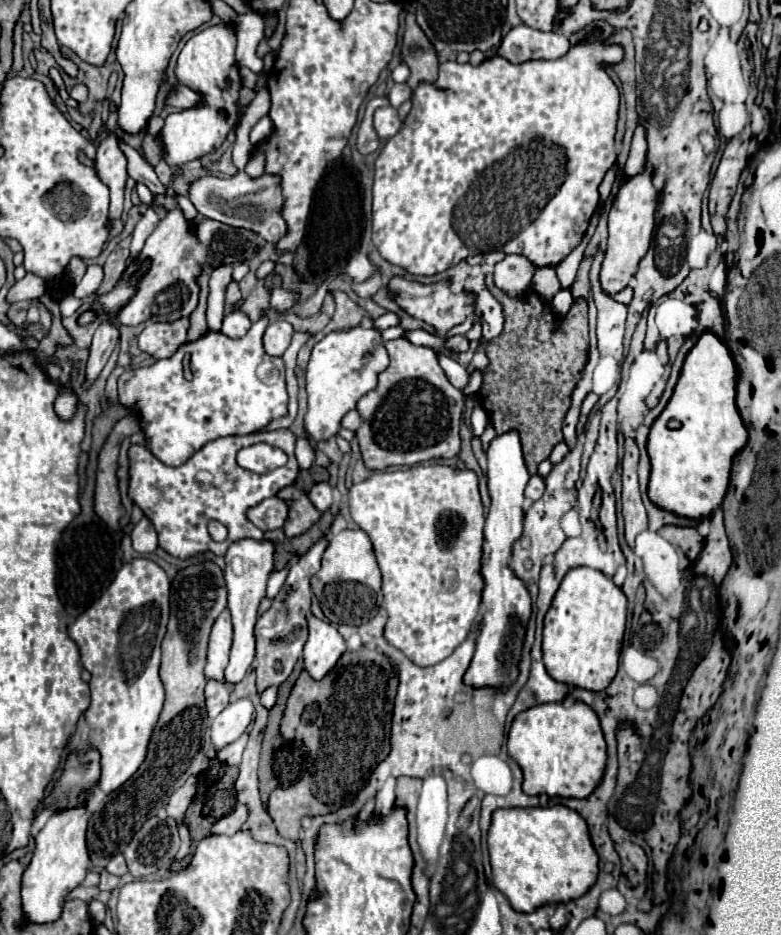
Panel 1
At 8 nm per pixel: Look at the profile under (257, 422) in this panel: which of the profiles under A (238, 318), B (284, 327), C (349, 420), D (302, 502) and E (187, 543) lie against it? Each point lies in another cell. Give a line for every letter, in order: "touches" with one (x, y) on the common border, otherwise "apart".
A: touches (235, 338)
B: touches (262, 341)
C: apart
D: apart
E: touches (199, 450)

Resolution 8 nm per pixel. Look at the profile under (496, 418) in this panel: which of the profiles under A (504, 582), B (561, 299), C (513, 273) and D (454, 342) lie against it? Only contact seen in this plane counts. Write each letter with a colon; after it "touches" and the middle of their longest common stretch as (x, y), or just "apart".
A: touches (520, 446)
B: touches (557, 314)
C: touches (505, 290)
D: apart

